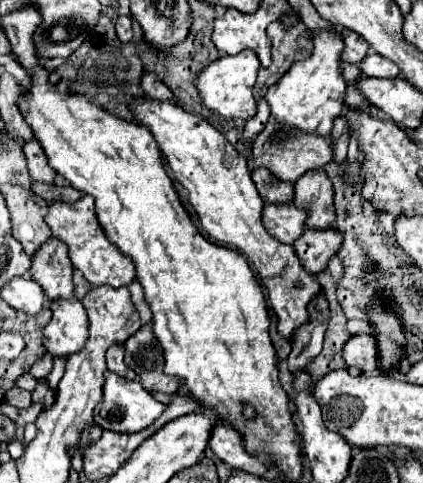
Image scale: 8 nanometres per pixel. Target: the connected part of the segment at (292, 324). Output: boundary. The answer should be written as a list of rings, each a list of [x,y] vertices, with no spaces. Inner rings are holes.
[[[134,99],[130,105],[140,125],[146,125],[156,137],[162,155],[166,157],[174,177],[188,189],[192,207],[198,213],[200,225],[208,235],[240,251],[250,265],[256,267],[262,285],[268,289],[268,299],[278,315],[278,333],[286,339],[294,337],[294,331],[310,321],[308,305],[322,291],[314,275],[304,271],[294,247],[278,243],[262,225],[262,199],[250,177],[248,161],[230,147],[228,139],[198,115],[186,113],[182,107],[170,101]]]

